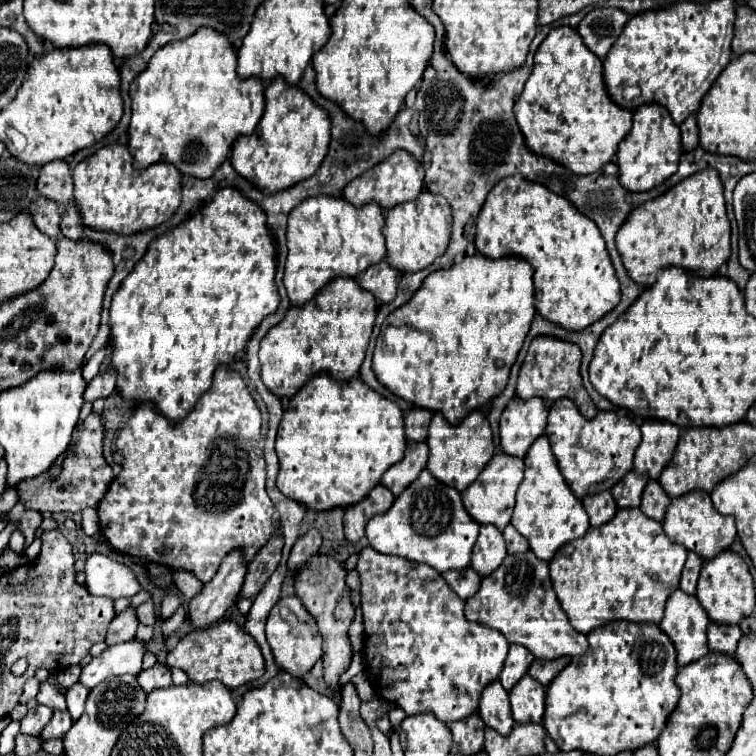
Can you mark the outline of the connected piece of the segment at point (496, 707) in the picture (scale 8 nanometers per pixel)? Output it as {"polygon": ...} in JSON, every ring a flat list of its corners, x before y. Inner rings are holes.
{"polygon":[[495,680,491,682,491,686,487,686,487,690,483,690,479,702,479,716,485,722,485,726,499,730,501,736,511,734,515,720,511,716,509,694,507,690,503,690,501,682]]}

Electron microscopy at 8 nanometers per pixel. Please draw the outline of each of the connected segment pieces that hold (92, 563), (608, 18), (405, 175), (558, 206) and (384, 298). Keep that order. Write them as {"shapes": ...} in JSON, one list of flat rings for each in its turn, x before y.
{"shapes":[[[91,554,85,560,85,588,93,596,105,596,111,600,131,598,139,592,133,572,103,554]],[[595,8,581,20,577,32,583,38,585,46,603,60,609,48,613,46,615,38,619,38,627,20,629,16,623,10]],[[397,150,395,154,391,154,391,158,387,158,387,162,373,166,369,172,355,178,355,182,347,184,347,188,343,190,343,198,355,208,361,208,373,200,383,210,389,210,397,204,417,198,421,190,423,190,423,166,419,166,419,162,411,158,411,154,403,154,403,150]],[[519,176,505,178,491,190,477,218,475,248,479,254,491,260,497,260,503,256,517,256,527,260,535,270,533,274,535,314,539,313,549,322,565,330,571,330,571,332,585,330,587,326,601,320,607,312,611,312,619,304,619,296,621,296,619,280,611,266,611,258,607,254,599,228,591,224,589,218,583,218,583,214,571,208,571,202,567,202,565,198,559,198,557,194,551,194,551,190,547,190,545,186,527,182,525,178,519,178]],[[381,260,377,266,371,266,359,278,359,286,363,290,371,292,379,304,387,304,387,302,393,302,393,298,395,298,397,276,399,276,399,272,393,270,391,266,387,266,385,260]]]}

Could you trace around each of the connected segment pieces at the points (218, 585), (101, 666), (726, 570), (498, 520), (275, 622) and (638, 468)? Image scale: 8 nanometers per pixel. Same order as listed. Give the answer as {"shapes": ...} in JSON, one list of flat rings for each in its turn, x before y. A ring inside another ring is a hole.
{"shapes":[[[237,550,227,554,227,560,221,562,215,578,189,602,187,618,195,630,205,630,225,616,235,604,245,572,247,564,243,562,243,554]],[[137,640,109,646,101,656,93,658,87,666,81,668,79,682,87,690,93,690,99,682,103,682,109,676,139,674,145,652,147,652,147,644]],[[725,550,723,554,717,554,711,562,703,564,695,596,705,608,709,620,715,624,739,624,743,618,751,616,755,608,753,578,749,574,749,568,741,560,741,556,731,550]],[[503,452,495,454,495,458,491,458,491,462,487,464,487,470,483,470,483,474,479,474,479,478,461,494,467,514,477,524,493,524,495,528,503,530,513,514,515,492,523,480,523,468,525,466,521,458,509,458]],[[281,600,275,610,271,610,271,618,267,620,267,640,271,644,271,650,273,650,273,656,275,656,275,662,281,670,289,672,293,678,301,680,313,666,317,660,321,660,323,656,323,638,321,634,317,632,317,626,315,626,315,620,305,612,303,606,299,606,299,600,297,600,297,608,289,608,289,612,293,616,297,616,297,622,295,624,289,624,283,620,281,616,281,608,285,606,287,600]],[[643,422,641,434,643,440,635,452,633,470,637,474,647,474,651,480,659,480,661,470,673,458,679,428,669,422]]]}

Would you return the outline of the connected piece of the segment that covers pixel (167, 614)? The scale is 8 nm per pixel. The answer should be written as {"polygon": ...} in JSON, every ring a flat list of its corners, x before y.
{"polygon":[[167,594,167,596,163,598,163,602,161,602,159,618,161,618,161,620,169,620,169,618,175,614,177,608,179,608,179,598,173,596,173,594]]}

